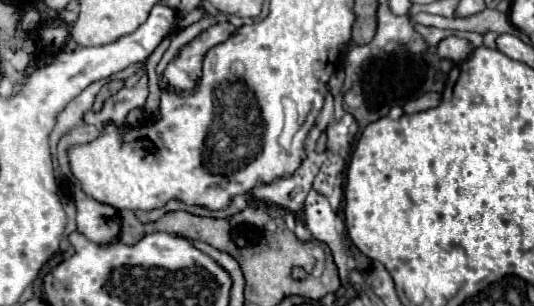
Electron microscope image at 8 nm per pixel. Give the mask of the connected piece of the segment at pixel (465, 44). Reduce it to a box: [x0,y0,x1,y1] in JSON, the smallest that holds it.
[438,36,472,62]

